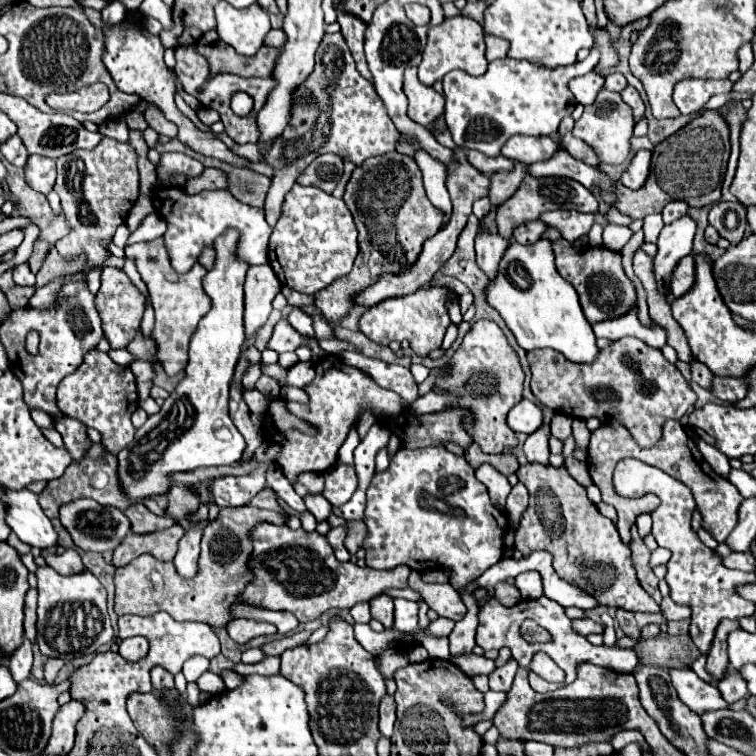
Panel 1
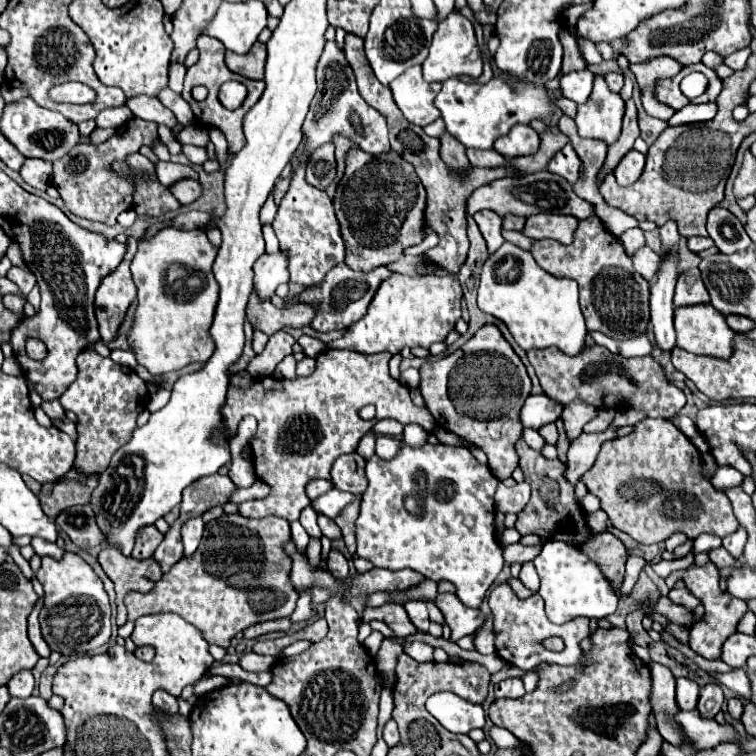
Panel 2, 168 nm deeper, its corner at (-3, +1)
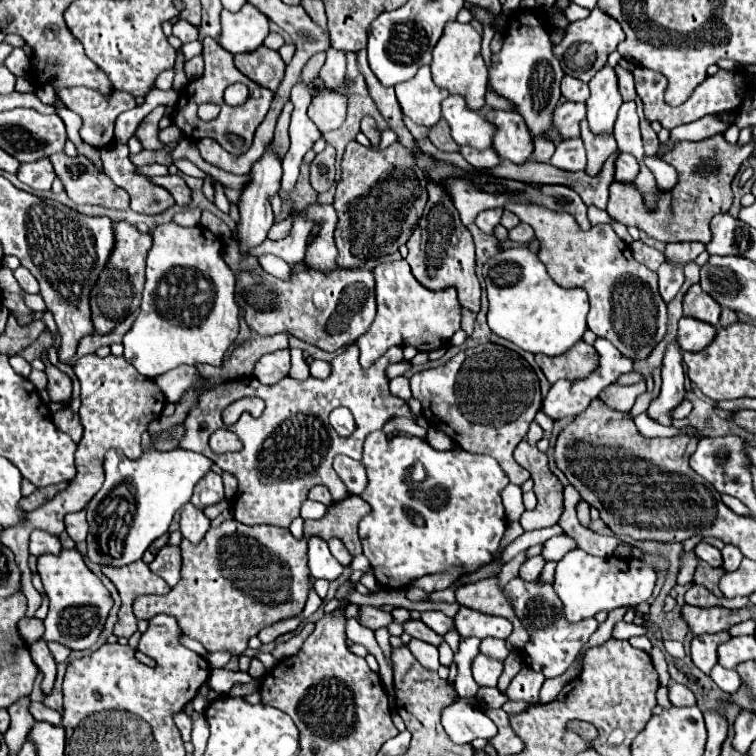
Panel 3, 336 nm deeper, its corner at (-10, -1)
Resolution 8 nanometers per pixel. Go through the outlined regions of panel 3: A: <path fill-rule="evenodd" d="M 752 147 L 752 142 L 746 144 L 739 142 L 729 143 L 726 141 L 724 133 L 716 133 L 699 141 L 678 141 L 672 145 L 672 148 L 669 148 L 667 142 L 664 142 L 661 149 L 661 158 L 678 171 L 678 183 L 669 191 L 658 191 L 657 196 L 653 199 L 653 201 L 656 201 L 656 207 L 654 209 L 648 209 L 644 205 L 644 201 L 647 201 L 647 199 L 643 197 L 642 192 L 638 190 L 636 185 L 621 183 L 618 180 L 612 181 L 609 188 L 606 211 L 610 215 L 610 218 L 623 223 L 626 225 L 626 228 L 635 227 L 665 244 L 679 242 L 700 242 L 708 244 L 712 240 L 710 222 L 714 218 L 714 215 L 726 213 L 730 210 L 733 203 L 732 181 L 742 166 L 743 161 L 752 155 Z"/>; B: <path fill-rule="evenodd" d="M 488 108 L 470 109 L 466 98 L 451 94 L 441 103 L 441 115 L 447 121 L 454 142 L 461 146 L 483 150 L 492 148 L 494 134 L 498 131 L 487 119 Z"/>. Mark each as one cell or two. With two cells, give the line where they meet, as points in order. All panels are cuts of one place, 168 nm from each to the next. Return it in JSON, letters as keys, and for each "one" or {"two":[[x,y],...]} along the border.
{"A":"one","B":"one"}

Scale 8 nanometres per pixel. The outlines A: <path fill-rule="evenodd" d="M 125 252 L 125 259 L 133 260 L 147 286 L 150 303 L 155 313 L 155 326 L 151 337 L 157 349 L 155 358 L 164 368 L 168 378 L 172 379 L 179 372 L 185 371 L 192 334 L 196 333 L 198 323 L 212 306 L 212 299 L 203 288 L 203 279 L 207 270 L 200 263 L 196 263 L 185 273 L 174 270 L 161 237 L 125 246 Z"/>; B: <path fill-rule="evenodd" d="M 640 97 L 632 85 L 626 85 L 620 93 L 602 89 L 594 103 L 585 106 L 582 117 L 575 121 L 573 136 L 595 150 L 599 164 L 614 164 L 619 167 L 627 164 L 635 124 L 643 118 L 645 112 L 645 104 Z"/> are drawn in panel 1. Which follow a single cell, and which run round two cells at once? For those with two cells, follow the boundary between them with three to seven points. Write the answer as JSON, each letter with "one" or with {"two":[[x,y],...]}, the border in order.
{"A":"one","B":{"two":[[618,93],[630,106],[636,121]]}}

